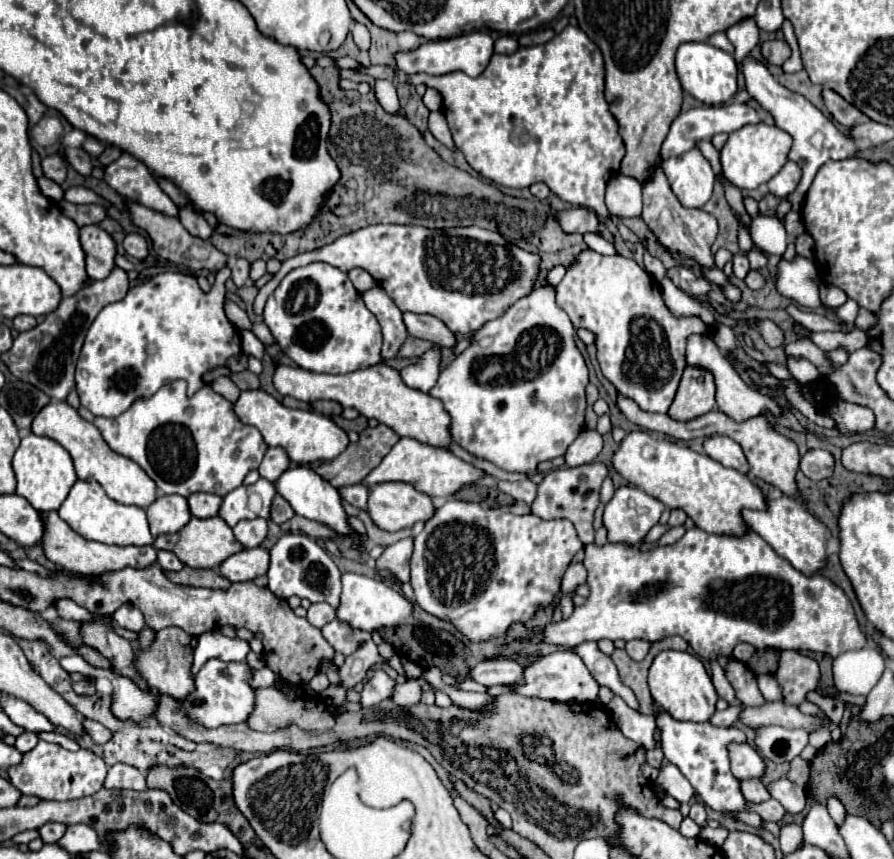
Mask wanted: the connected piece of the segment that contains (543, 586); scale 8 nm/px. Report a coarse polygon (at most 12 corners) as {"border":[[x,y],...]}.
{"border":[[447,500],[415,602],[467,640],[553,608],[569,520]]}

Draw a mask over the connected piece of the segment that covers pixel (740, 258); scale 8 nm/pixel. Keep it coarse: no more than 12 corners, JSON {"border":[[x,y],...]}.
{"border":[[747,256],[733,258],[733,272],[741,280],[749,272]]}

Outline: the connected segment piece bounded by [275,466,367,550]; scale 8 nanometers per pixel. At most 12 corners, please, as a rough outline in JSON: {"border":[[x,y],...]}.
{"border":[[305,466],[285,470],[277,492],[299,516],[351,538],[341,494]]}

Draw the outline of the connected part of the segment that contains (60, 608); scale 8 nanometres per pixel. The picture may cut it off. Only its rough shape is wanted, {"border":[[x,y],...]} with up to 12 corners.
{"border":[[67,598],[53,608],[63,620],[93,620],[95,616]]}

